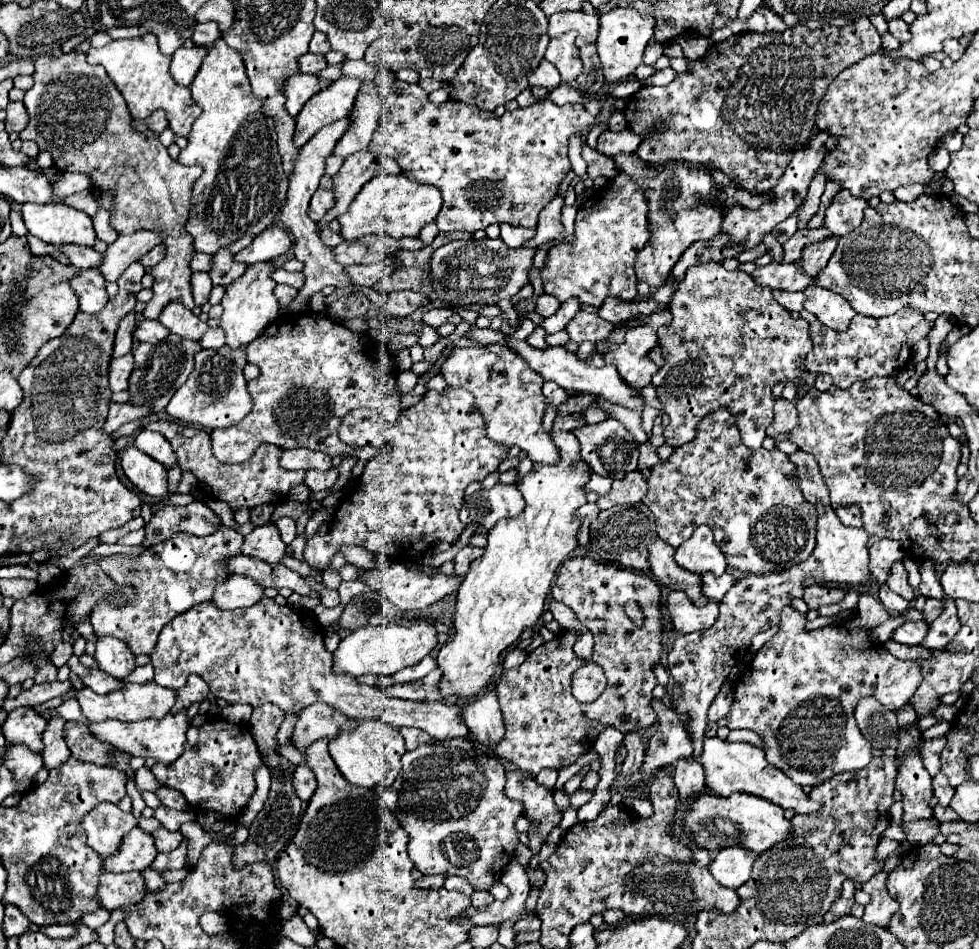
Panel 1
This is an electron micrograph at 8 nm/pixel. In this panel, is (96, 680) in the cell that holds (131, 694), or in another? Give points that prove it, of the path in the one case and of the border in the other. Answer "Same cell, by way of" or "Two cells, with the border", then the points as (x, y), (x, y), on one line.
Two cells, with the border (85, 686), (97, 694), (107, 695), (108, 693), (124, 689), (127, 684)

